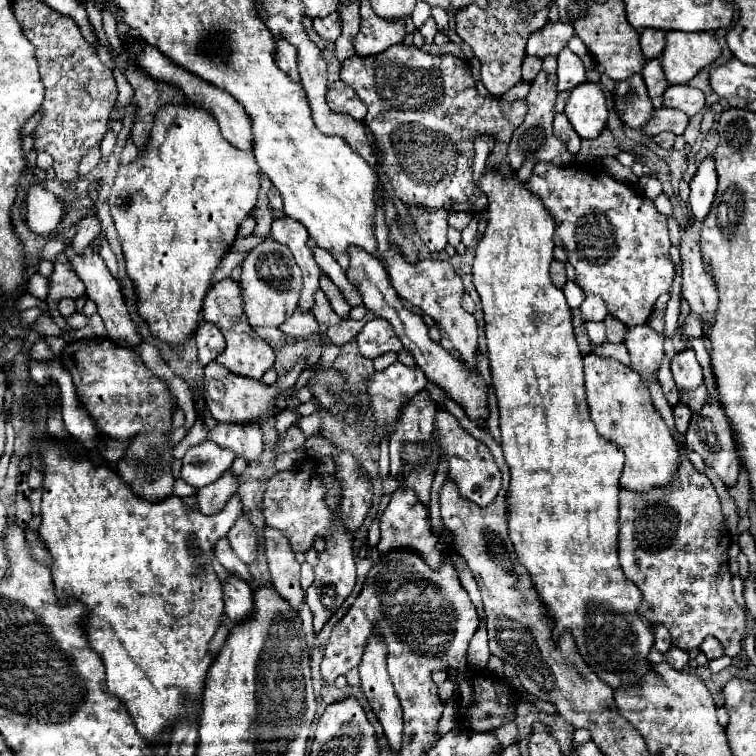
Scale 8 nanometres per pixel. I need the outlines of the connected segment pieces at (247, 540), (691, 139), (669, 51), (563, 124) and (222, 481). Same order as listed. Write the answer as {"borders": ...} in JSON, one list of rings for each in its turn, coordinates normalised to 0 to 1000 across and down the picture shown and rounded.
{"borders":[[[[320,680],[312,688],[312,693],[304,698],[302,714],[304,714],[307,728],[312,730],[312,735],[320,743],[325,743],[325,746],[339,743],[339,738],[341,738],[341,709],[339,709],[336,696],[325,680]]],[[[921,151],[918,156],[913,156],[913,164],[905,175],[905,183],[907,183],[910,193],[915,193],[921,188],[921,183],[926,180],[926,161],[929,161],[929,151]]],[[[881,42],[881,63],[876,69],[876,90],[886,111],[910,111],[931,87],[955,71],[939,42]]],[[[735,151],[735,156],[733,156],[733,177],[749,190],[754,204],[765,204],[767,183],[765,183],[762,172],[754,167],[754,161],[751,161],[751,156],[746,151]]],[[[299,622],[286,638],[259,648],[262,675],[267,680],[286,680],[286,677],[291,677],[299,669],[304,653],[310,653],[312,648],[315,648],[315,632],[310,630],[307,622]]]]}

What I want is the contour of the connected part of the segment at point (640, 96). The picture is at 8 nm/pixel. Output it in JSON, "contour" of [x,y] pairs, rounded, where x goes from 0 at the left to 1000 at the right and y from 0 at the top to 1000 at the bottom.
{"contour":[[[847,98],[815,108],[812,146],[820,159],[839,172],[852,167],[865,153],[865,140],[857,130],[857,119]]]}

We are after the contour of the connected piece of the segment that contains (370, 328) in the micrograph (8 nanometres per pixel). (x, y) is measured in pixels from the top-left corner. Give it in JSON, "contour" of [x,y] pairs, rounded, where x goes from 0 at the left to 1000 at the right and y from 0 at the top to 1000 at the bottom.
{"contour":[[[505,421],[489,423],[476,437],[471,450],[474,450],[476,468],[481,474],[489,474],[489,476],[495,476],[511,466],[529,466],[532,463],[532,452],[521,442],[521,434],[516,431],[516,426],[505,423]]]}

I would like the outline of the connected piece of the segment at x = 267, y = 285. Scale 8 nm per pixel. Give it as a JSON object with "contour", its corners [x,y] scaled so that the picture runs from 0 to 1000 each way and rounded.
{"contour":[[[352,315],[325,336],[315,376],[320,384],[320,402],[328,426],[333,431],[370,431],[389,413],[389,405],[394,405],[399,365],[384,331],[378,331],[378,325],[373,325],[370,320]]]}

